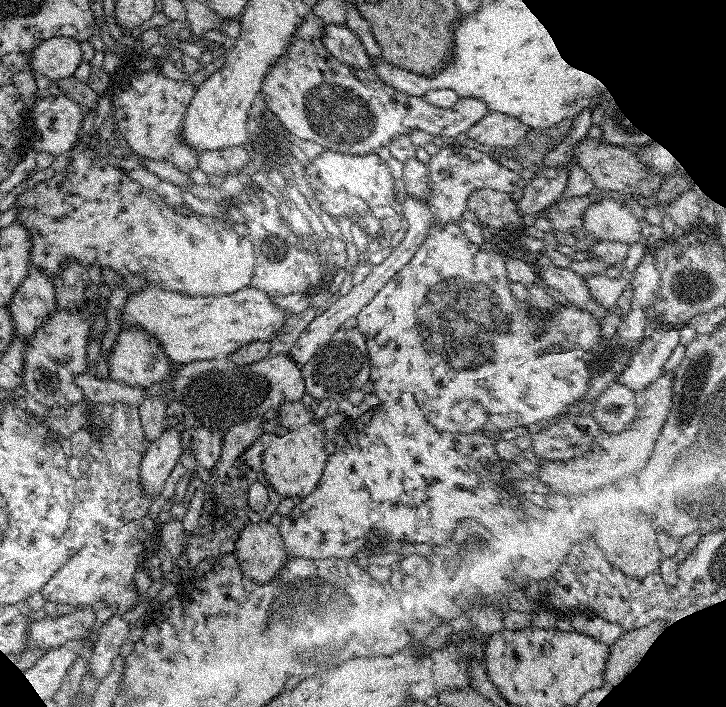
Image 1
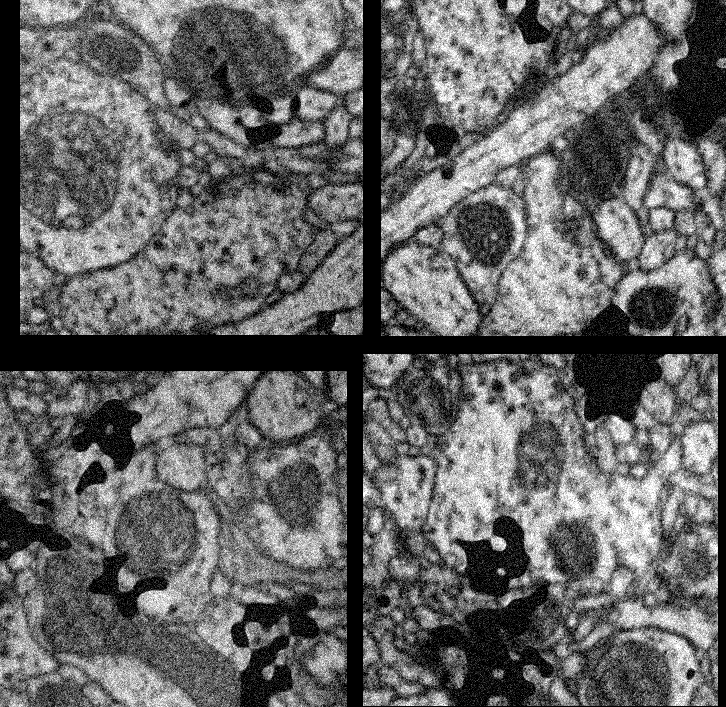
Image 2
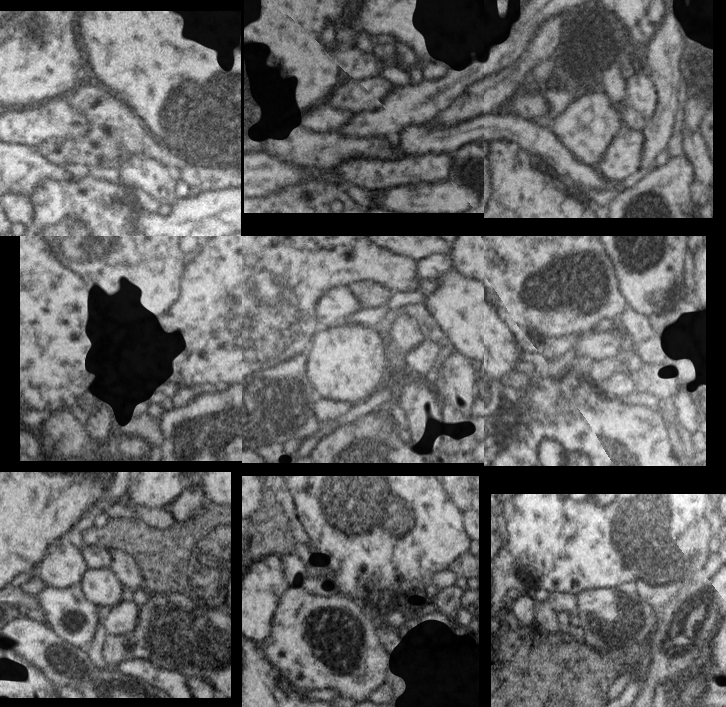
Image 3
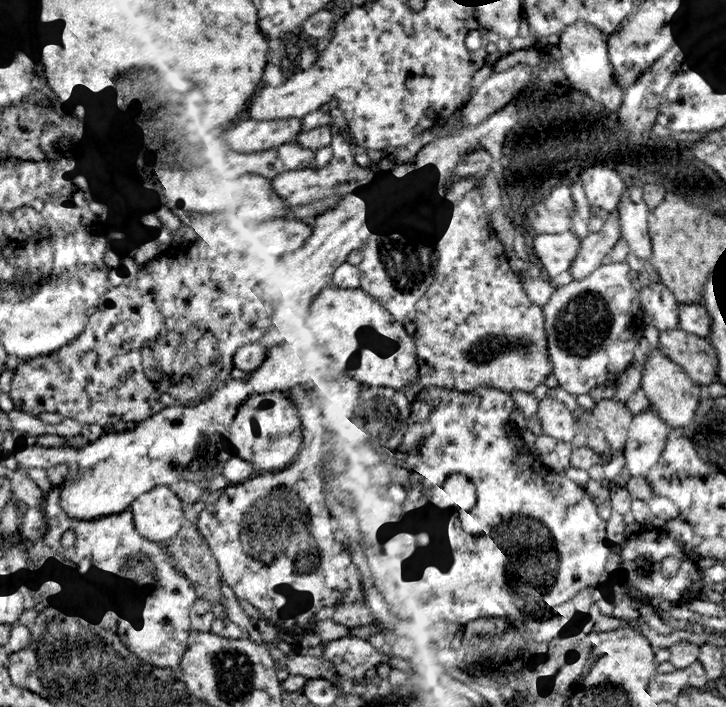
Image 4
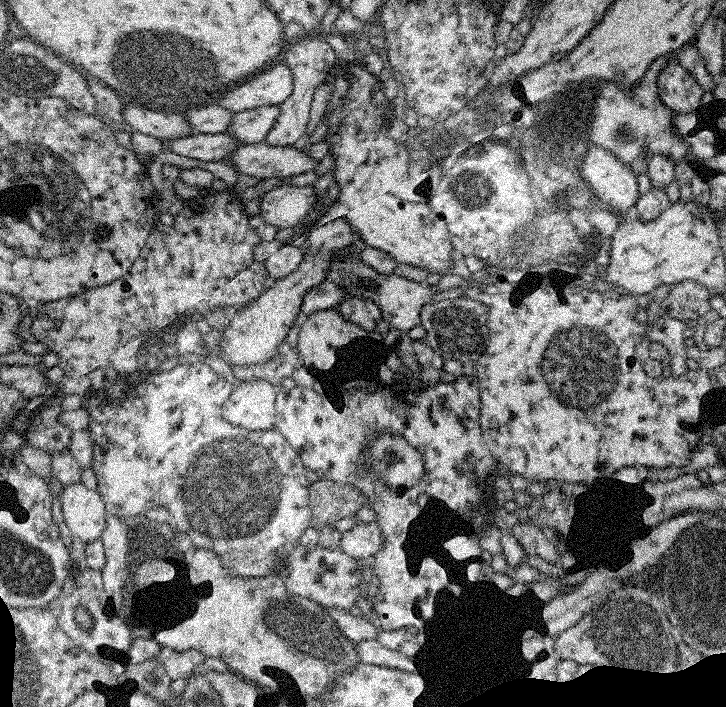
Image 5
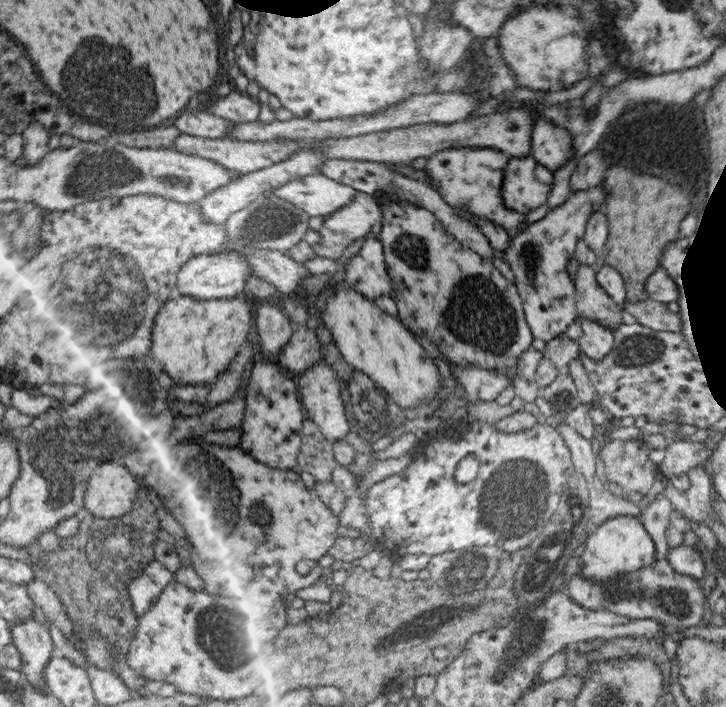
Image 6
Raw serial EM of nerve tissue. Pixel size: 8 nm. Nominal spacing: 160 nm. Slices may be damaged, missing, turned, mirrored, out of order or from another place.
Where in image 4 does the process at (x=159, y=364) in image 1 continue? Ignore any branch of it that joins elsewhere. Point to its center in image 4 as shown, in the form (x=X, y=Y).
(x=272, y=237)

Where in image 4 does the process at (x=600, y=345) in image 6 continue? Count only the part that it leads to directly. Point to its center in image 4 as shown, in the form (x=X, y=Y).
(x=649, y=433)

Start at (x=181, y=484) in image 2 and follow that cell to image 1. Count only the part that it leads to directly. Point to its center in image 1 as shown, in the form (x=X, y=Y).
(x=260, y=549)

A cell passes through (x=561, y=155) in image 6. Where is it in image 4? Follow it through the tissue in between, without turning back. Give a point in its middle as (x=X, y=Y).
(x=603, y=187)

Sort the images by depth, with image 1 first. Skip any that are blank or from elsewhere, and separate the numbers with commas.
1, 5, 2, 4, 3, 6

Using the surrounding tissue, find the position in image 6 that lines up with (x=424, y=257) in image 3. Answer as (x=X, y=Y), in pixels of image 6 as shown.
(x=276, y=239)

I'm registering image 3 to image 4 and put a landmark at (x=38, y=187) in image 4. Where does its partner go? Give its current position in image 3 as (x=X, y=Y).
(x=88, y=179)

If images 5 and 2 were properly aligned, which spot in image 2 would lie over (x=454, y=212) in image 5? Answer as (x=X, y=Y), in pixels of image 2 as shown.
(x=459, y=252)

